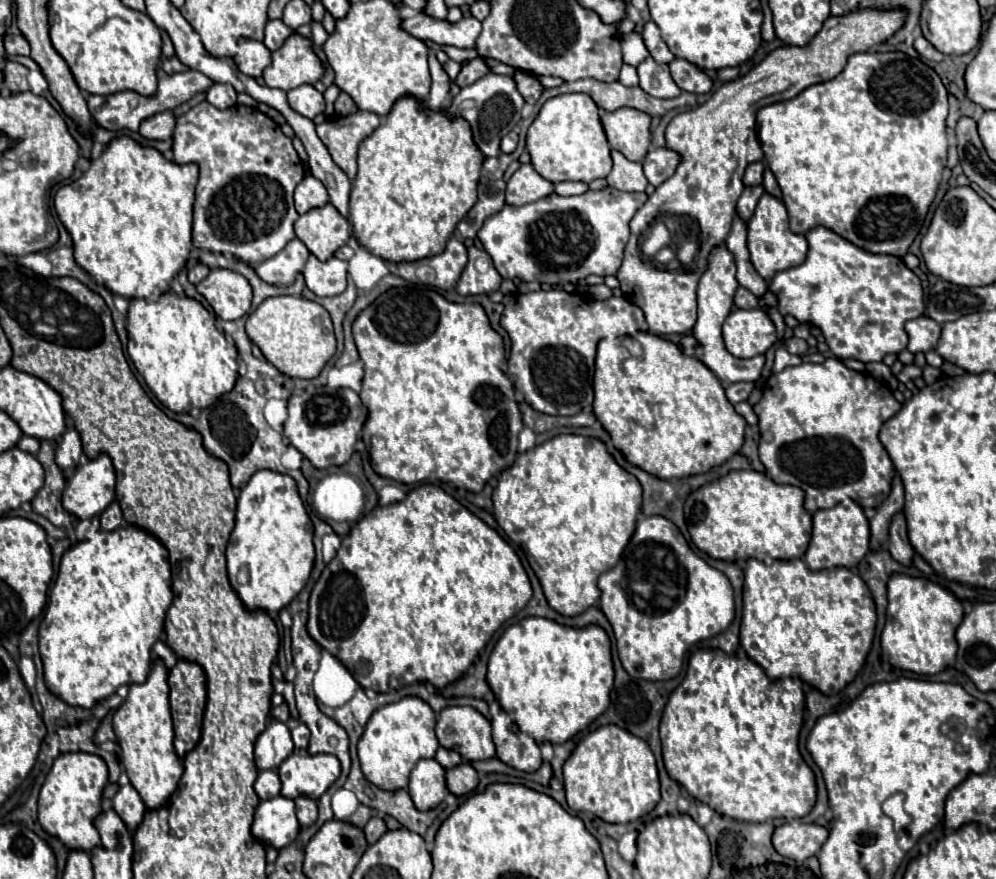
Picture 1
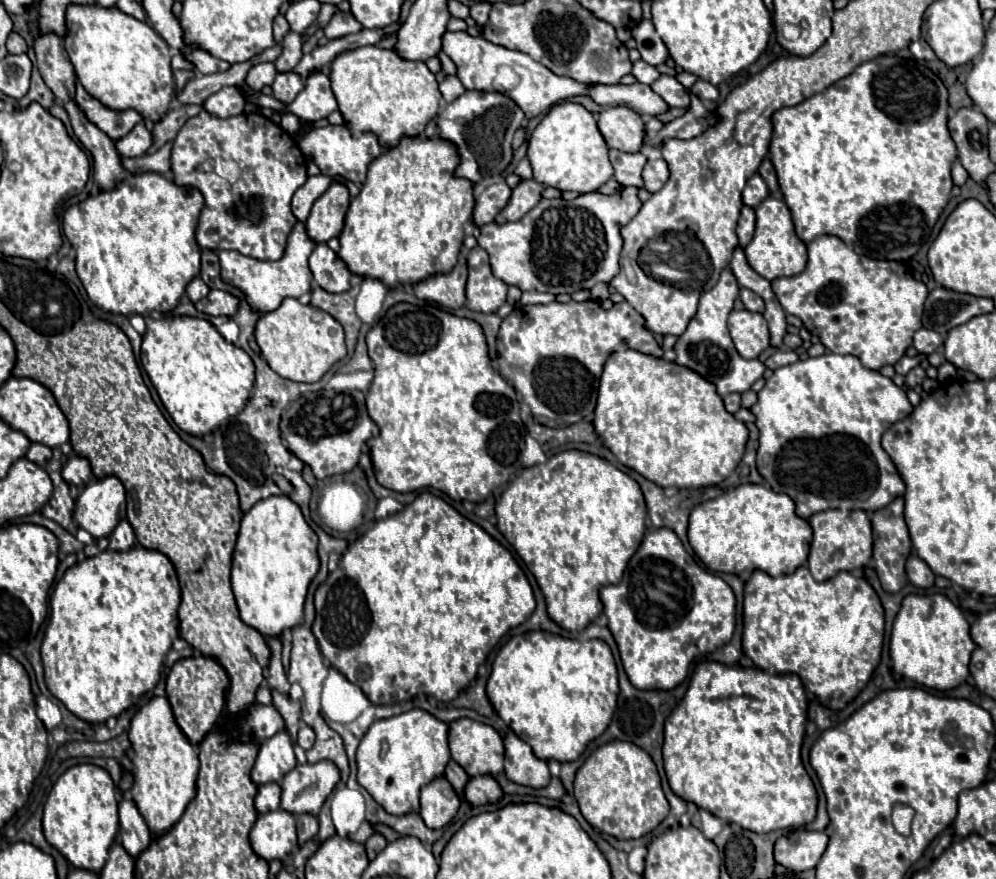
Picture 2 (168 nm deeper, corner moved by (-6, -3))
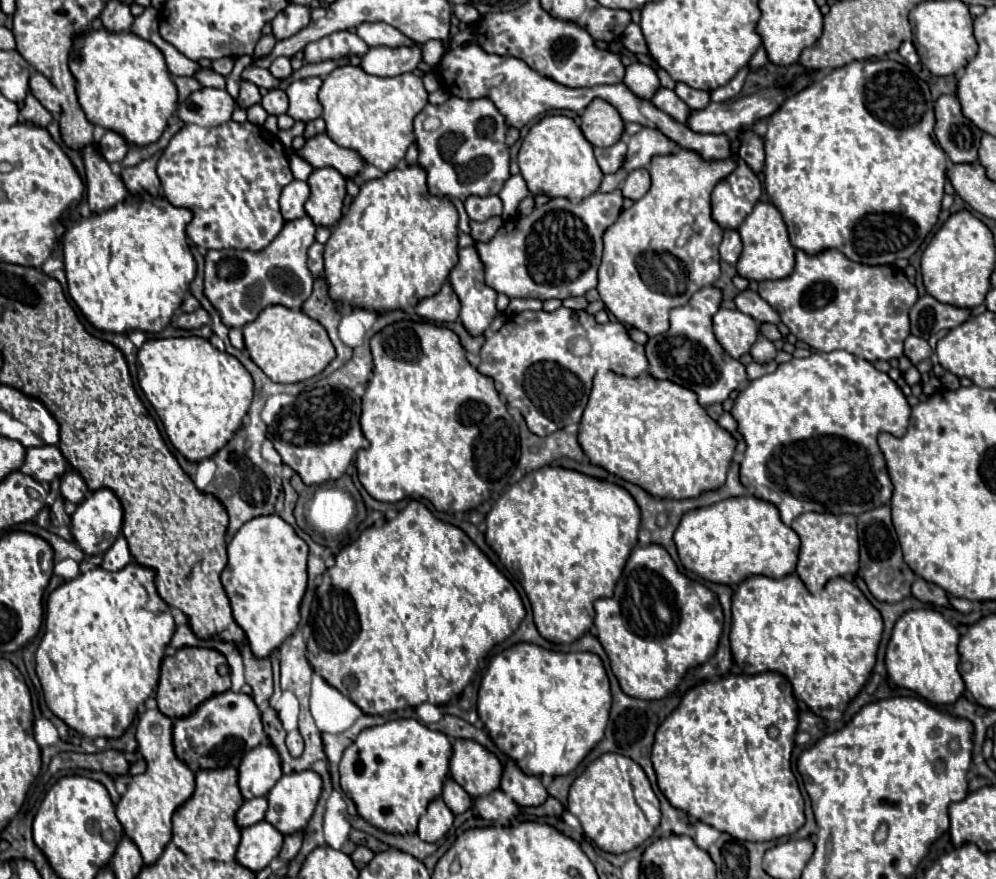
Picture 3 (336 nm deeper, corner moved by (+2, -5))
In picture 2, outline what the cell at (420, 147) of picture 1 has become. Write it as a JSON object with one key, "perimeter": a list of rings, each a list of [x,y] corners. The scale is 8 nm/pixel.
{"perimeter":[[[418,136],[418,138],[402,138],[398,146],[386,148],[384,154],[370,164],[366,184],[362,184],[360,194],[350,202],[344,228],[342,228],[340,236],[338,236],[338,240],[340,240],[340,250],[336,252],[336,256],[346,264],[346,268],[348,268],[352,274],[366,276],[366,278],[376,278],[376,280],[380,280],[382,284],[386,284],[386,288],[396,288],[396,284],[410,284],[410,286],[414,286],[414,284],[426,280],[428,276],[448,274],[448,272],[456,266],[456,262],[458,262],[458,254],[460,254],[462,238],[464,238],[464,224],[472,218],[472,210],[474,210],[472,182],[468,182],[468,180],[464,180],[464,178],[454,178],[454,168],[456,168],[456,166],[458,166],[458,152],[456,152],[454,144],[448,142],[448,140],[440,140],[440,138],[428,140],[428,138],[424,138],[424,136]]]}

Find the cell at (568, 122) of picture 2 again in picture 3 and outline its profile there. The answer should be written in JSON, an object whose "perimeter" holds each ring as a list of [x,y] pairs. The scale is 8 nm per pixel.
{"perimeter":[[[544,116],[530,128],[526,138],[522,140],[518,152],[520,174],[524,176],[528,190],[532,194],[546,194],[550,198],[564,196],[572,202],[578,202],[594,194],[604,176],[600,166],[596,166],[592,148],[594,146],[584,138],[580,126],[570,116]]]}

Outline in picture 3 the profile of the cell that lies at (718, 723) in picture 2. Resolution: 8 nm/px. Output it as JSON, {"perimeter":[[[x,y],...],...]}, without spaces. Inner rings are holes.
{"perimeter":[[[728,674],[716,682],[704,680],[684,694],[678,710],[656,730],[652,764],[658,776],[658,788],[674,808],[734,838],[766,842],[788,836],[804,824],[804,798],[790,764],[798,722],[798,704],[790,682],[782,674]],[[772,726],[778,730],[776,738],[768,734]]]}

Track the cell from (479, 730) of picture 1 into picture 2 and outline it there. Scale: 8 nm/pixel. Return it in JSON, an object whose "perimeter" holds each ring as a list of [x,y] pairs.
{"perimeter":[[[456,720],[450,724],[450,752],[452,752],[452,760],[456,760],[466,772],[468,776],[498,776],[504,772],[504,744],[500,734],[492,728],[486,726],[482,722],[476,720]]]}

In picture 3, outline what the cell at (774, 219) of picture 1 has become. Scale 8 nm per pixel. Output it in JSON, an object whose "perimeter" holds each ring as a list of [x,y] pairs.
{"perimeter":[[[758,202],[752,210],[750,216],[746,216],[746,220],[740,224],[738,228],[744,250],[738,258],[736,270],[740,276],[748,278],[748,280],[778,280],[778,278],[786,278],[792,274],[794,270],[794,246],[788,240],[788,232],[786,232],[786,224],[780,216],[780,212],[776,210],[774,204],[770,202]]]}

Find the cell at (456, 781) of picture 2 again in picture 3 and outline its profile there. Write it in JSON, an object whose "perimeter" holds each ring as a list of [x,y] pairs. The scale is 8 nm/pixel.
{"perimeter":[[[450,776],[444,782],[444,790],[442,790],[442,800],[446,802],[446,806],[454,812],[454,814],[462,814],[472,806],[472,798],[468,796],[468,792],[454,782]]]}

